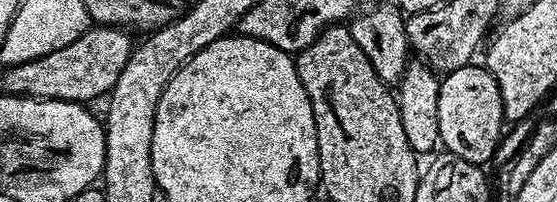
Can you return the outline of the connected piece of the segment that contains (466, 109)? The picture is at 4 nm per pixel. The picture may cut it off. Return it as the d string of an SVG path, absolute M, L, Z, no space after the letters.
M468 65L448 71L442 76L437 97L437 125L439 126L439 142L449 153L457 157L465 157L465 161L487 165L495 155L495 146L499 143L499 134L505 128L503 117L503 102L501 89L497 89L497 81L487 70L486 66Z

